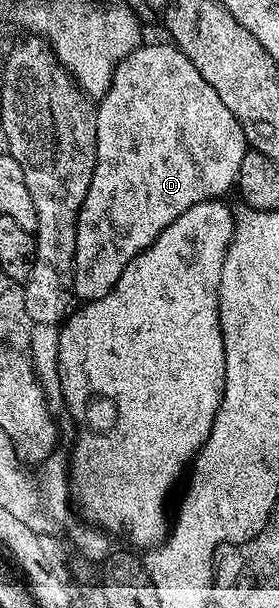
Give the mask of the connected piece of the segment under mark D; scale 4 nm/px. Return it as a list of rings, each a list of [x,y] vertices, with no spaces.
[[[158,42],[155,46],[140,44],[128,56],[124,56],[124,60],[120,60],[120,64],[112,76],[108,92],[96,106],[96,140],[98,141],[96,144],[96,164],[94,165],[92,184],[88,188],[86,205],[81,211],[76,227],[78,252],[74,267],[72,294],[75,299],[82,298],[78,300],[83,303],[95,302],[96,299],[111,290],[116,284],[116,280],[120,280],[120,272],[124,272],[124,268],[128,268],[130,261],[137,254],[148,249],[160,236],[160,232],[164,232],[164,228],[168,228],[168,224],[172,224],[172,220],[184,216],[184,212],[188,212],[188,208],[192,208],[192,204],[221,199],[226,196],[222,194],[228,193],[229,190],[231,193],[238,181],[240,160],[244,160],[248,149],[245,130],[236,120],[236,116],[232,116],[232,112],[228,112],[228,108],[224,108],[220,96],[216,96],[216,92],[212,89],[212,84],[208,84],[208,80],[204,80],[204,76],[200,76],[200,72],[196,72],[192,60],[188,60],[188,56],[184,56],[184,52],[180,52],[177,46],[163,42]]]

